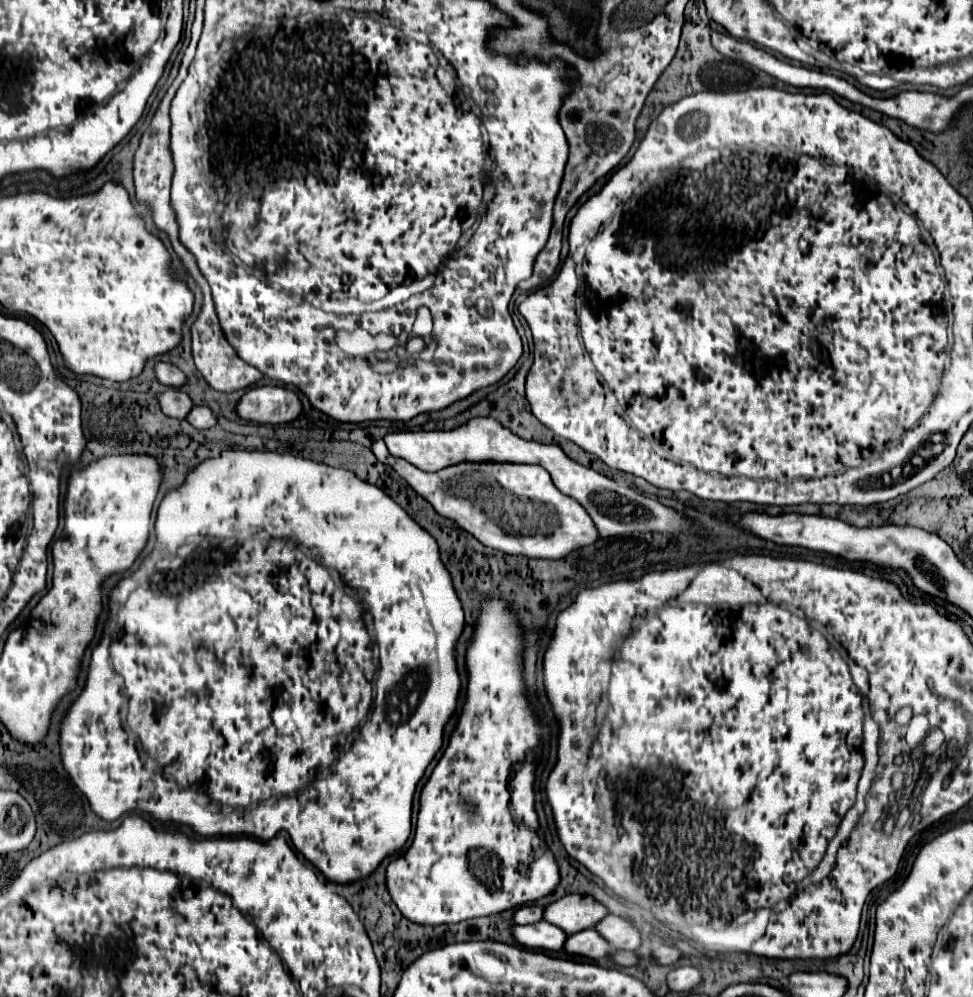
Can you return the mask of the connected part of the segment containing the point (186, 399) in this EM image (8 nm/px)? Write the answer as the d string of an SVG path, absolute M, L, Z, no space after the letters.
M168 388L160 396L160 408L162 408L162 412L166 416L178 418L178 420L184 420L188 416L188 412L192 410L192 406L194 406L194 402L190 400L190 396L184 394L178 388Z

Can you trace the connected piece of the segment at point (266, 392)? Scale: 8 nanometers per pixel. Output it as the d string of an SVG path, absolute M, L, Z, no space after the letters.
M262 386L248 390L238 402L238 416L258 424L292 422L302 412L300 398L282 386Z

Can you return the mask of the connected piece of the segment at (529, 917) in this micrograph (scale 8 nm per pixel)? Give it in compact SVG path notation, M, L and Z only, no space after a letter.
M538 904L524 906L524 908L516 910L514 922L516 924L536 924L542 920L542 914L544 914L544 906L538 906Z

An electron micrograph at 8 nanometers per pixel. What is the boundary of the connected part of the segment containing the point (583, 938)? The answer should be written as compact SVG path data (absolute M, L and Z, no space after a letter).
M588 928L568 936L564 952L590 960L604 960L612 952L612 946L608 946L608 940L604 940L596 930Z

